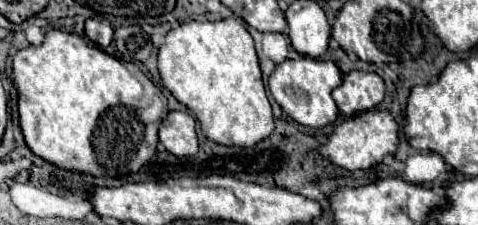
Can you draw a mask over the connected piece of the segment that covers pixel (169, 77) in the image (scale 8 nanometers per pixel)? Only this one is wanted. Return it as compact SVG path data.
M226 18L220 22L186 22L176 30L170 30L166 34L166 42L158 50L158 70L162 84L198 118L208 140L224 146L248 148L272 134L276 124L264 90L254 40L238 18Z

